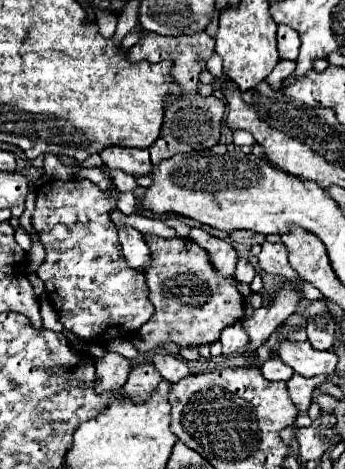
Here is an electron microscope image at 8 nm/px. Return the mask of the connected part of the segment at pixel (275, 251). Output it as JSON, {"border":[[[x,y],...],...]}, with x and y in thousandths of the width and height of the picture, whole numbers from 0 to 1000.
{"border":[[[765,516],[759,537],[748,542],[748,559],[754,559],[754,571],[777,584],[800,584],[829,601],[864,597],[864,584],[846,576],[846,567],[835,559],[835,533],[817,516],[812,520]]]}

